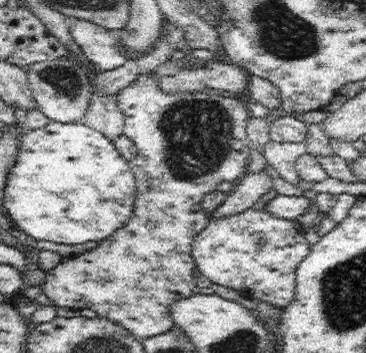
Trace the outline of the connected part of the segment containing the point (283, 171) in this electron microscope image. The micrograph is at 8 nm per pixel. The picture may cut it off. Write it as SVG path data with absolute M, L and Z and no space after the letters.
M268 141L263 148L263 157L267 166L272 166L279 176L294 186L299 181L296 172L296 160L306 153L306 142Z

